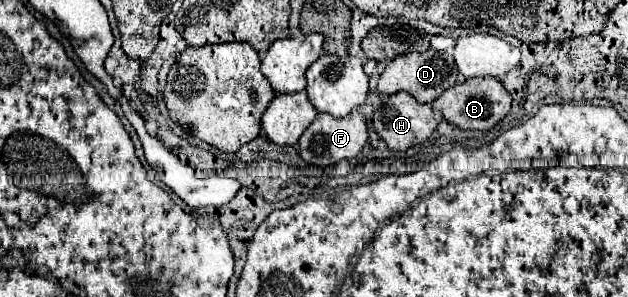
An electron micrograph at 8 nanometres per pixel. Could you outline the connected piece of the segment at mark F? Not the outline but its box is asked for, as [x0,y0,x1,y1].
[299,112,367,168]

